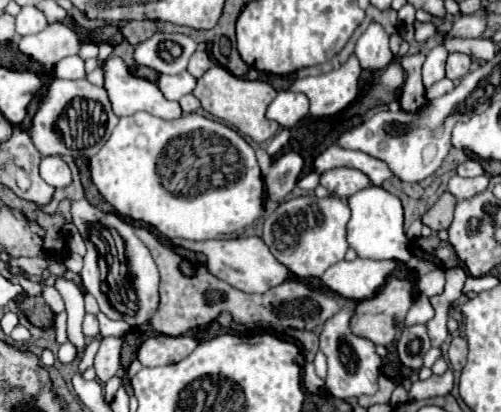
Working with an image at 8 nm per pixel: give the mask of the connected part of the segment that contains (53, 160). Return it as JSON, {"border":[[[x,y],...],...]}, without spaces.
{"border":[[[45,156],[41,160],[41,178],[53,188],[63,188],[71,184],[71,170],[59,156]]]}

